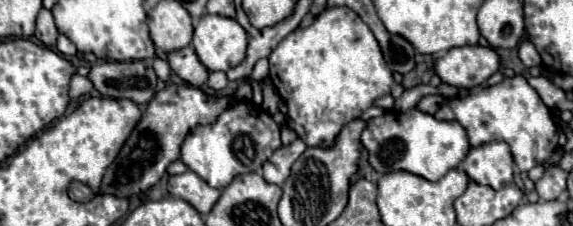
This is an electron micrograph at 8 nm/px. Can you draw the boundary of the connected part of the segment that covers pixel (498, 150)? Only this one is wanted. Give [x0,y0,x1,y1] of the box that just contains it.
[462,141,514,189]

